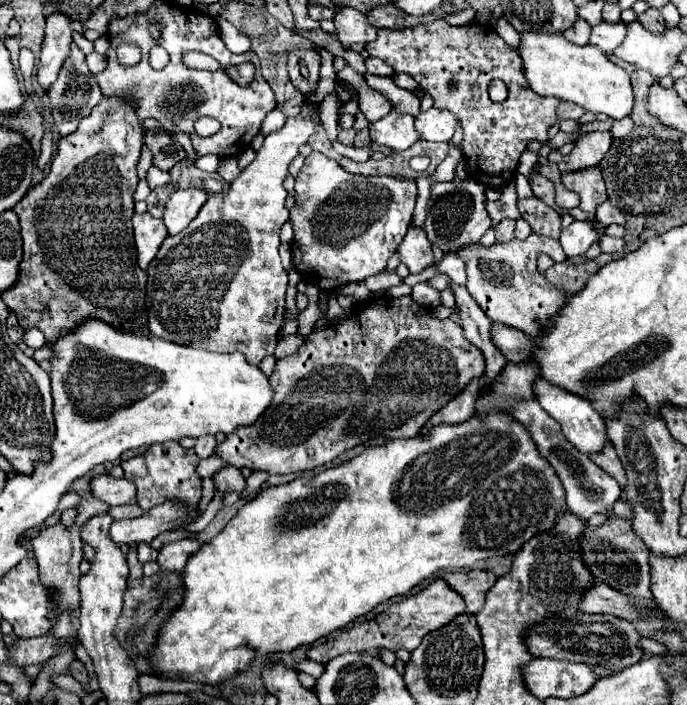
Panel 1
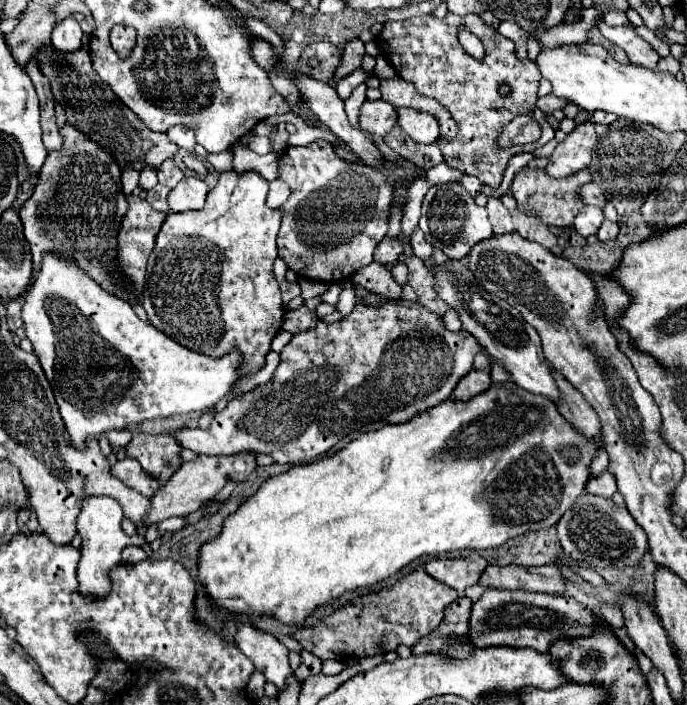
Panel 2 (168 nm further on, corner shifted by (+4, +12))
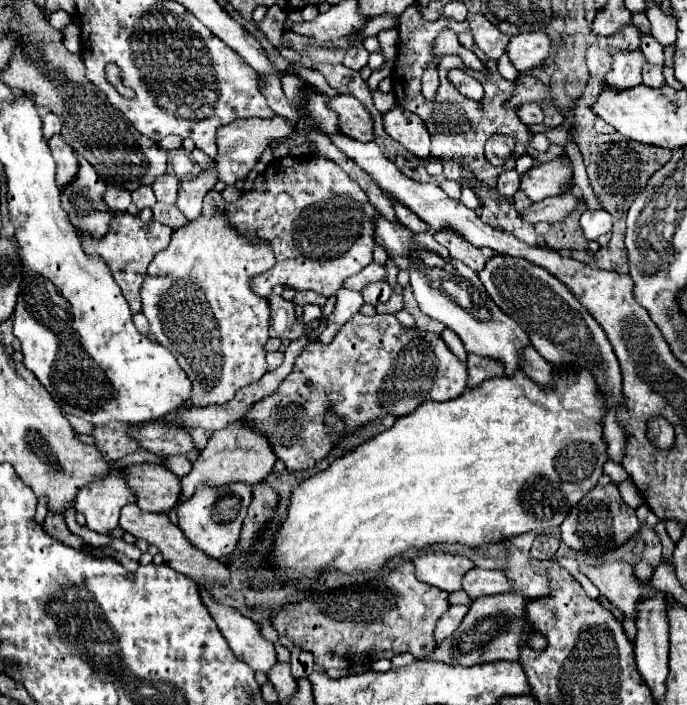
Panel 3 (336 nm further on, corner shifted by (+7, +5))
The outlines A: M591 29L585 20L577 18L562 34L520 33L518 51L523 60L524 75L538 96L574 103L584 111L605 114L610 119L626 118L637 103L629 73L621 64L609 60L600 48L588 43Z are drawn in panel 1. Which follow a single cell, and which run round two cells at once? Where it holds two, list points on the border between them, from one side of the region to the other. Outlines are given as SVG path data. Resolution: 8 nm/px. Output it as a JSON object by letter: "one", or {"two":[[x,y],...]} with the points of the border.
{"A":{"two":[[561,35],[572,43],[579,45],[585,45],[587,42]]}}

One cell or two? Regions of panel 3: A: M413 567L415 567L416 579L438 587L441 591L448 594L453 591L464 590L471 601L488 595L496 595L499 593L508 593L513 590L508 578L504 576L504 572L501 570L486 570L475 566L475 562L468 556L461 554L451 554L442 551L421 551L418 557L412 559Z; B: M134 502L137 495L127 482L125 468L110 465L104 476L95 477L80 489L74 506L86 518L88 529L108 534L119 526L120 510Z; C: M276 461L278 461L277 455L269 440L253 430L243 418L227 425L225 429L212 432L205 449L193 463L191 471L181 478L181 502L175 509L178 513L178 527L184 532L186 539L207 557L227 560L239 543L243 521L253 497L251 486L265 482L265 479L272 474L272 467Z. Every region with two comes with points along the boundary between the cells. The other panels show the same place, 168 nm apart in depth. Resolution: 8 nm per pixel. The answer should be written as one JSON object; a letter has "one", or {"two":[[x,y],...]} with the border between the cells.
{"A":{"two":[[475,566],[469,569],[461,578],[462,589]]},"B":"one","C":{"two":[[250,486],[240,481],[217,486],[201,484],[189,497],[181,501]]}}

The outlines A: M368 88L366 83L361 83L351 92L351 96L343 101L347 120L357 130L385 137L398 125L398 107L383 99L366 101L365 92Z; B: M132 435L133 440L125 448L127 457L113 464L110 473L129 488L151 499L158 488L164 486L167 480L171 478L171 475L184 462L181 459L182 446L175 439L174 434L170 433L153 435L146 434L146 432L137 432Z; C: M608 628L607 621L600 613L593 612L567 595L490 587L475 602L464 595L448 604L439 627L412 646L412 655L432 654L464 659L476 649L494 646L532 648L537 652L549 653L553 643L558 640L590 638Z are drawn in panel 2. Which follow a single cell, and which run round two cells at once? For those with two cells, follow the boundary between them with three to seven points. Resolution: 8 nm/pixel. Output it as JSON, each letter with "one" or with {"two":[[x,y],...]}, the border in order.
{"A":{"two":[[365,100],[359,107],[358,115],[358,123],[363,130]]},"B":{"two":[[126,458],[132,457],[136,459],[142,469],[160,485]]},"C":{"two":[[474,602],[468,619],[469,629],[467,638],[476,648]]}}

